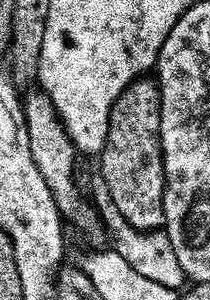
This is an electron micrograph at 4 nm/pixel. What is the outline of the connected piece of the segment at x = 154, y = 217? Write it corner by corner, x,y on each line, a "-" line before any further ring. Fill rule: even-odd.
140,77
121,93
111,110
109,133
98,156
98,173
109,187
109,197
129,225
141,231
163,227
163,150
159,144
161,101
154,78

